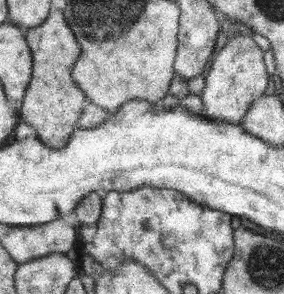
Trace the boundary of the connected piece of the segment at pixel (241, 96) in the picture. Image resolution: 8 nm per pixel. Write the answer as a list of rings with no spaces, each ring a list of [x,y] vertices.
[[[247,35],[232,37],[215,57],[207,73],[206,87],[202,94],[205,108],[201,114],[211,120],[225,120],[229,124],[241,125],[252,102],[265,92],[267,86],[261,50]]]

